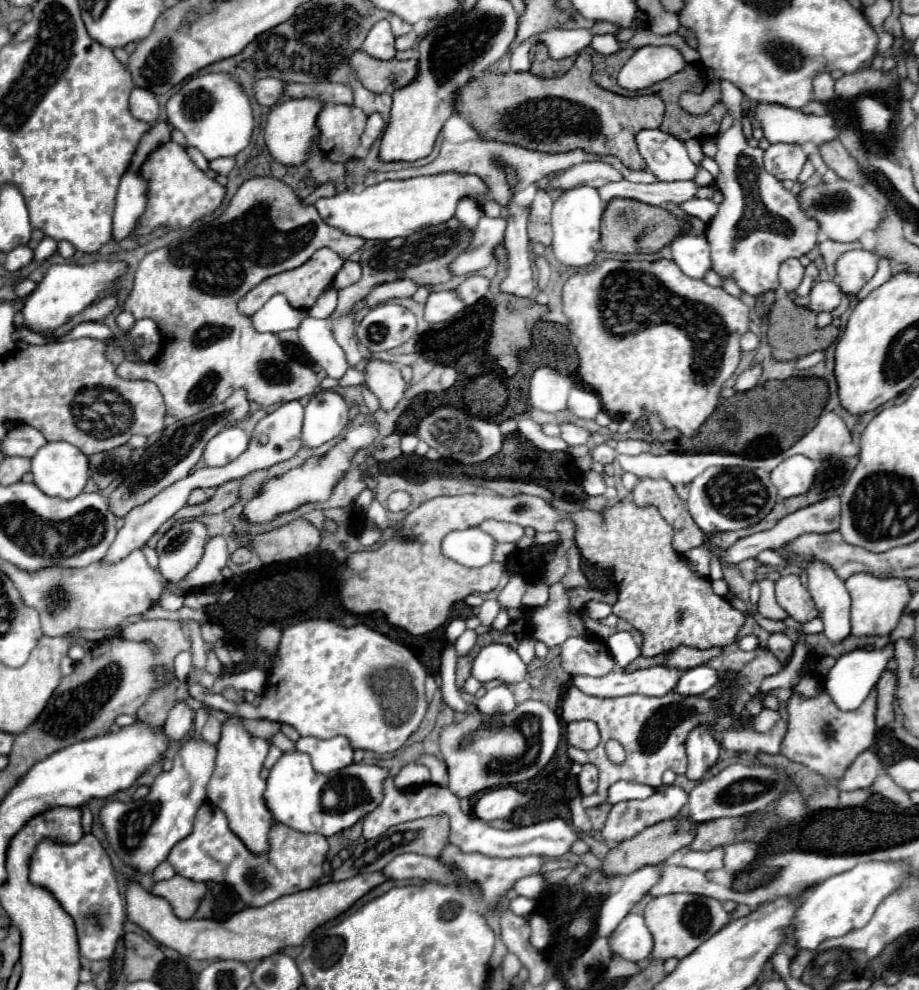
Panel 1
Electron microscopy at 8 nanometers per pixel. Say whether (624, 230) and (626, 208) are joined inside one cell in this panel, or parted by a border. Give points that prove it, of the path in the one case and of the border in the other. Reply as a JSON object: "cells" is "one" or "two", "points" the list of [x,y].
{"cells":"one","points":[[626,219]]}

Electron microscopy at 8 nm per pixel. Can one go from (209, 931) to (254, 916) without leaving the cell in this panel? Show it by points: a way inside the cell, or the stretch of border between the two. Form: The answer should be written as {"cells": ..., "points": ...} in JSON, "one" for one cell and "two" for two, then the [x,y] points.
{"cells":"one","points":[[234,927]]}

